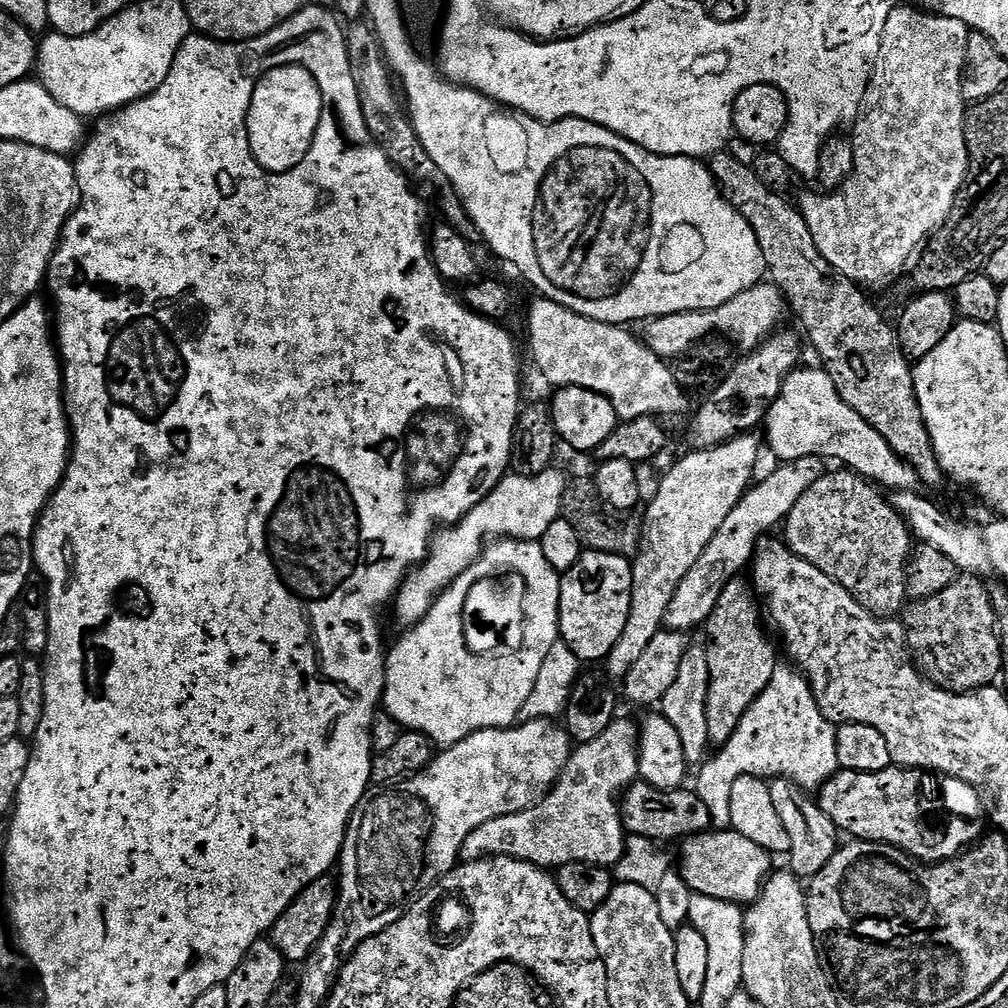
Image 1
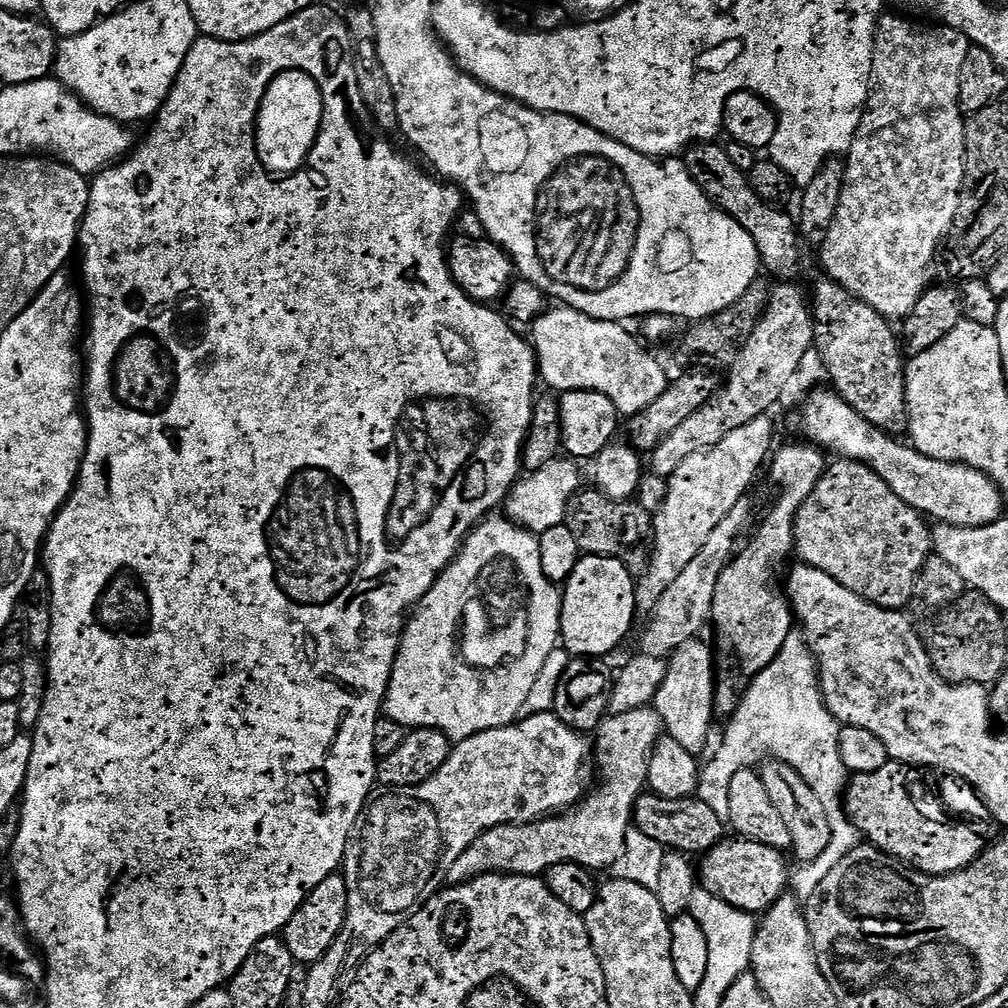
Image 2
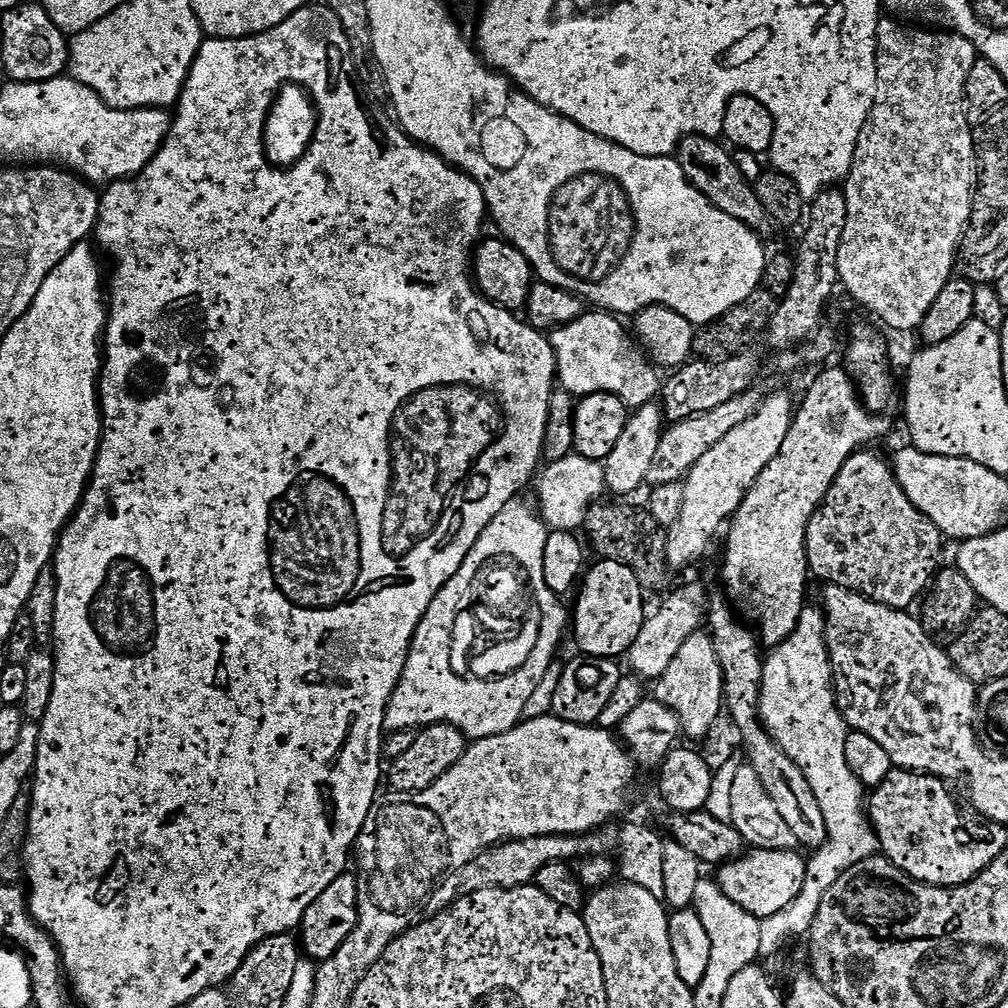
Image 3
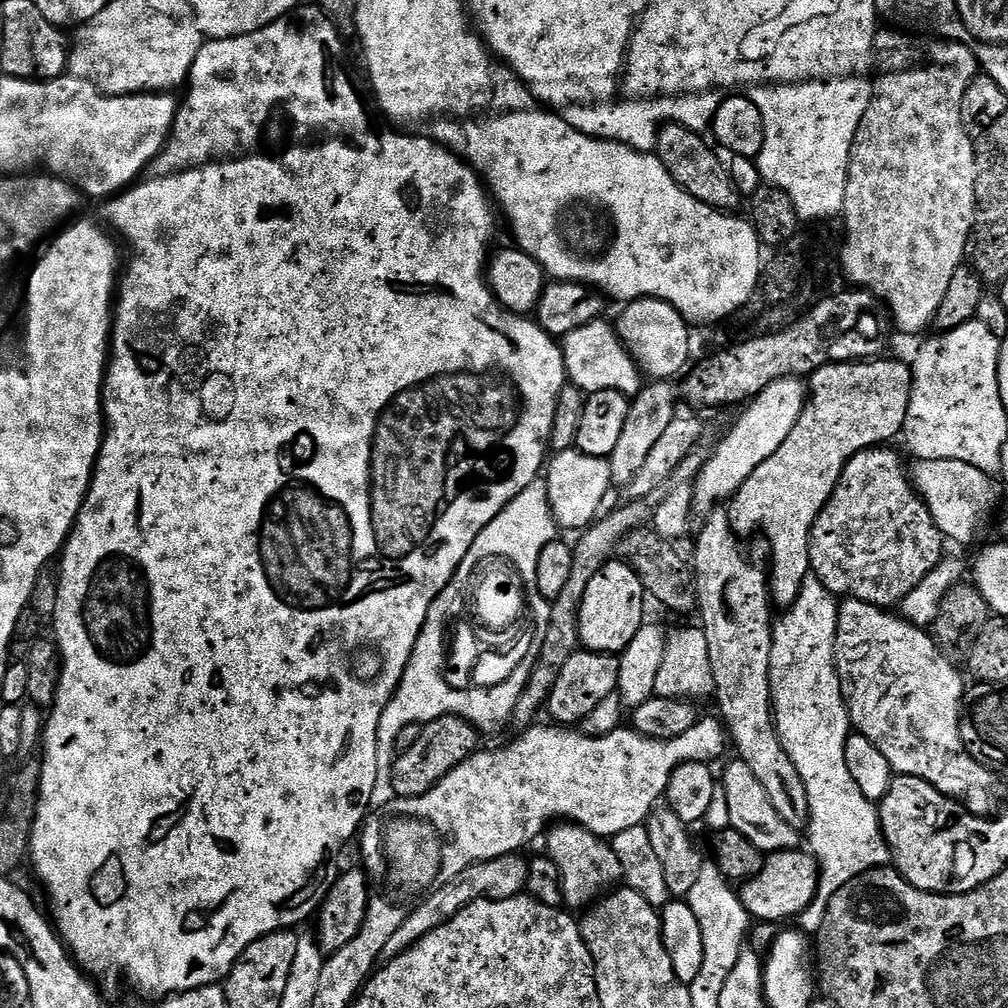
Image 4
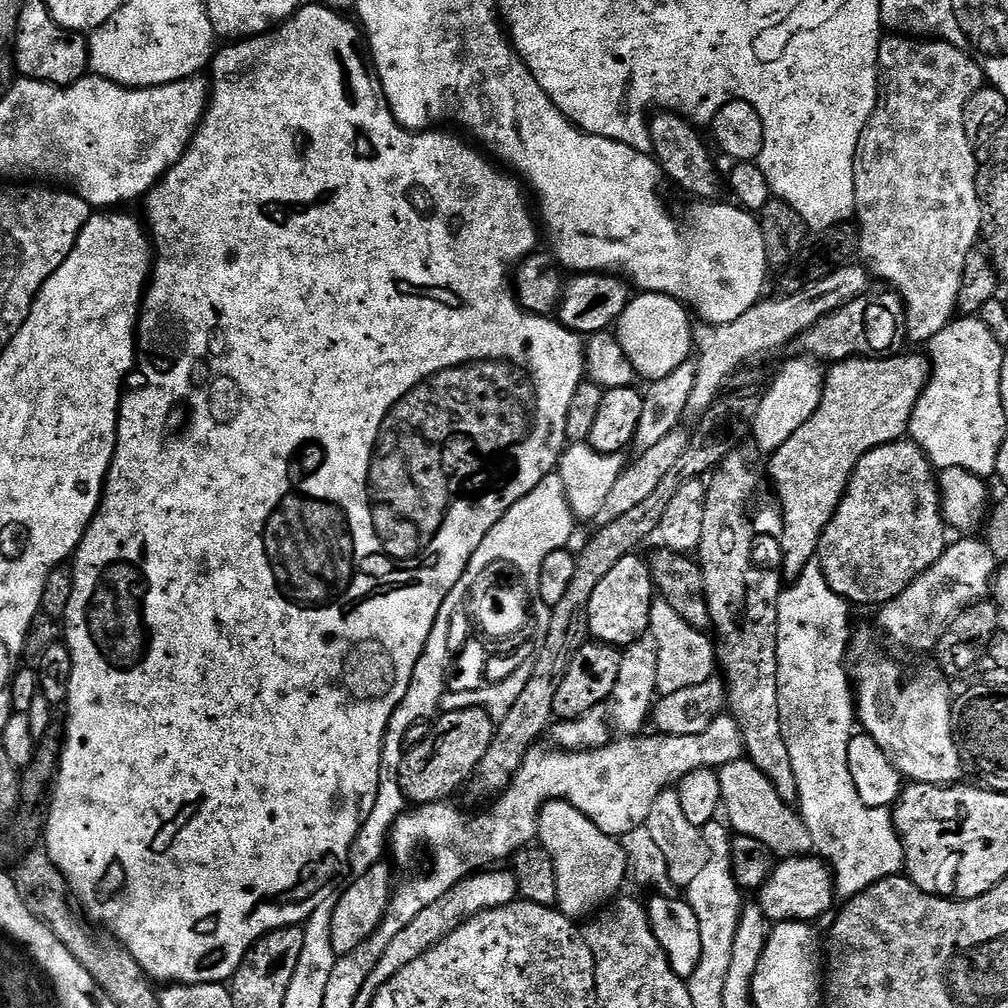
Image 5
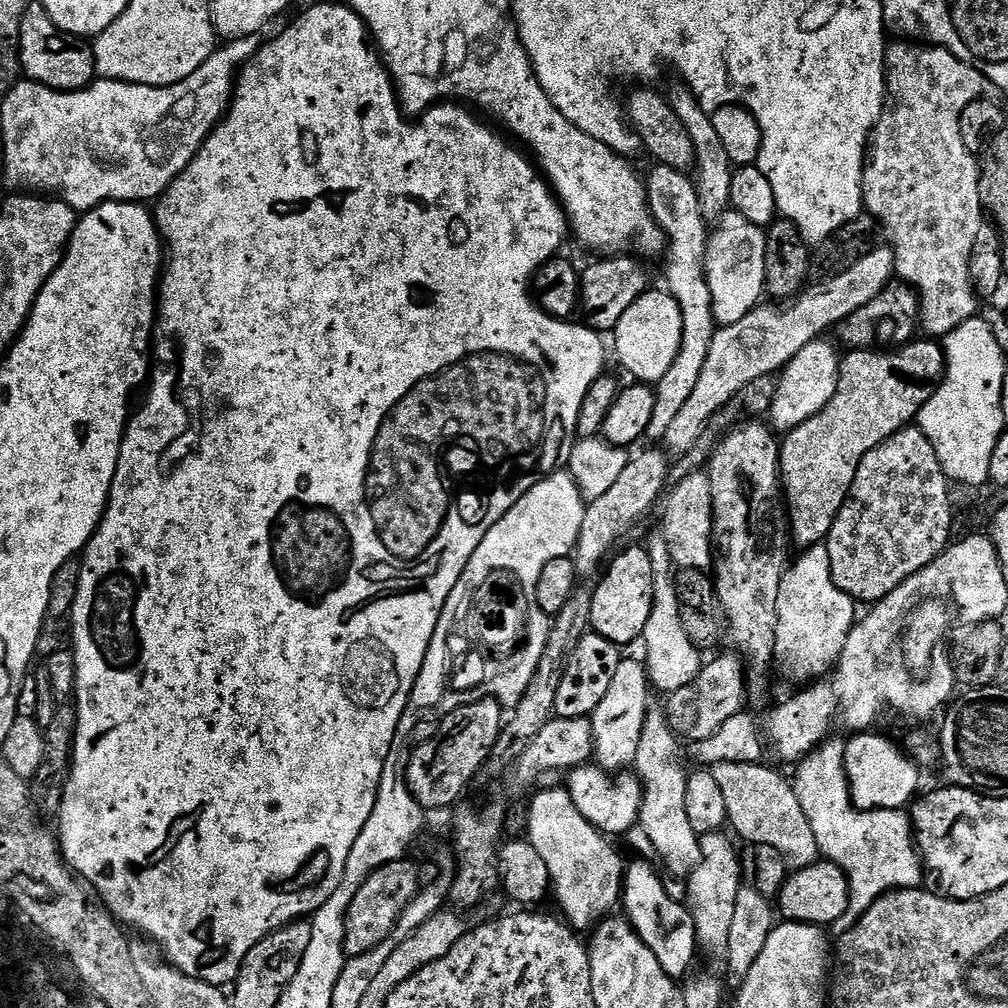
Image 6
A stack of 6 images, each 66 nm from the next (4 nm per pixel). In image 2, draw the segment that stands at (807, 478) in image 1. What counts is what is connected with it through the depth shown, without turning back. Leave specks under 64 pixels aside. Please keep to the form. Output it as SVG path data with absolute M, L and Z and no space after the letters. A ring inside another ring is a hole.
M748 498L740 500L738 506L734 506L734 510L730 510L730 514L722 518L722 522L718 522L718 527L710 533L706 546L698 550L690 566L682 570L682 575L675 582L670 582L670 586L666 586L666 594L658 598L658 606L650 614L649 620L652 621L644 632L643 651L647 655L669 657L678 646L682 646L682 642L697 639L703 633L700 631L703 630L704 624L706 628L712 618L714 590L718 587L718 578L722 578L722 570L726 570L734 555L732 543L740 535L743 537L753 527L754 519L752 520L750 501L751 499Z

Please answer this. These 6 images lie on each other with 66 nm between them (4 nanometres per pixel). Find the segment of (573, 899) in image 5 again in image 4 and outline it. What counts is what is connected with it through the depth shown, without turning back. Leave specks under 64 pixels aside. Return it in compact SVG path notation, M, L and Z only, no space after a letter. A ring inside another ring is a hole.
M557 823L549 829L547 840L546 854L559 868L564 904L567 907L587 907L610 892L623 879L623 867L614 848L580 824Z

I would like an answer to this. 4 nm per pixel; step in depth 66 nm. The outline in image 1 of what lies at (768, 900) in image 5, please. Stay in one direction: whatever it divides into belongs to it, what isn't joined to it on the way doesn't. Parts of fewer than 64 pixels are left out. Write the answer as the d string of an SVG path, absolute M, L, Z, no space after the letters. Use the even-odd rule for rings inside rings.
M731 830L701 832L699 836L687 837L679 848L678 871L692 893L731 904L747 906L757 900L764 888L764 881L774 868L773 857L769 852L750 842L750 838L742 838L742 834Z

